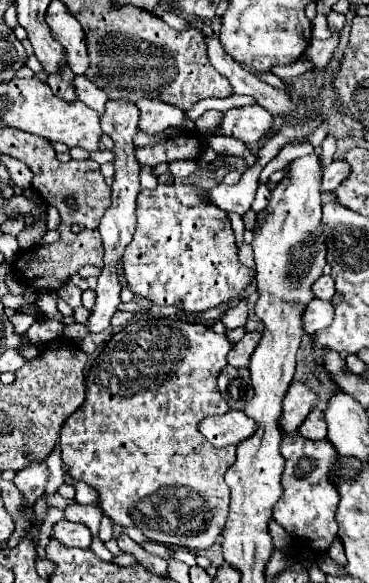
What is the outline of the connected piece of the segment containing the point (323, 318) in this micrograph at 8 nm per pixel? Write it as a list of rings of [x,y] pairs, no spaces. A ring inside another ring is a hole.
[[[312,300],[306,304],[302,314],[302,324],[306,334],[314,334],[316,330],[322,330],[332,322],[332,304],[324,300]]]

